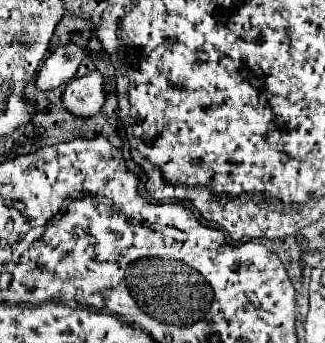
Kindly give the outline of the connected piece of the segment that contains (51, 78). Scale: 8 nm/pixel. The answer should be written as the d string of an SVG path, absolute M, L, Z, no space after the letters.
M74 44L56 48L56 52L44 60L44 66L36 76L36 92L50 92L60 84L72 80L84 56L86 52Z

